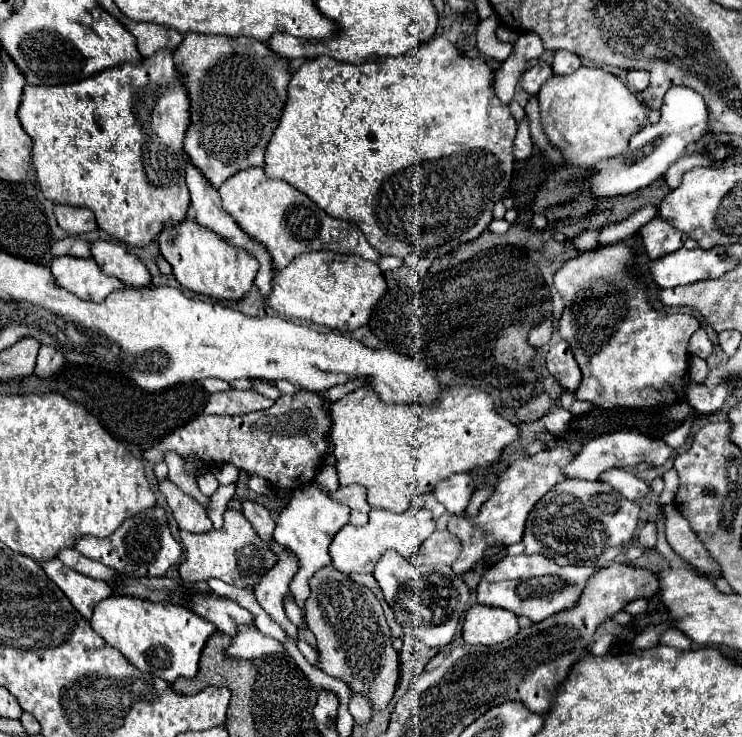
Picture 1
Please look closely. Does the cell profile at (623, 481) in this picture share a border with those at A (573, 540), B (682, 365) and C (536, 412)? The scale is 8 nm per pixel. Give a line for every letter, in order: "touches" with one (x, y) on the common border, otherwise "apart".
A: touches (616, 490)
B: apart
C: apart

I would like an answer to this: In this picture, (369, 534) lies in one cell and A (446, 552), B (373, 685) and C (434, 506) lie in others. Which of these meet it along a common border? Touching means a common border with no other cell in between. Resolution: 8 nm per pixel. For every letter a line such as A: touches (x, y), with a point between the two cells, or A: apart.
A: touches (422, 546)
B: touches (339, 569)
C: touches (427, 509)

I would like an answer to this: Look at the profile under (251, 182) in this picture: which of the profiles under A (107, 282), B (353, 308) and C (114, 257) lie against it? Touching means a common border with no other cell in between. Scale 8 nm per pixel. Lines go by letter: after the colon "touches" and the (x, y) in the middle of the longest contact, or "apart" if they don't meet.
A: apart
B: touches (328, 250)
C: apart

